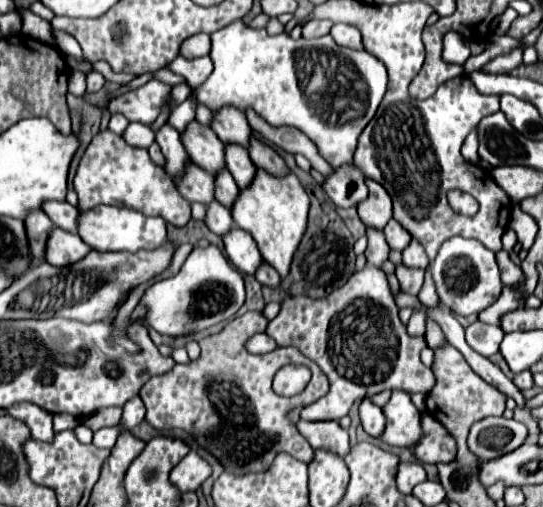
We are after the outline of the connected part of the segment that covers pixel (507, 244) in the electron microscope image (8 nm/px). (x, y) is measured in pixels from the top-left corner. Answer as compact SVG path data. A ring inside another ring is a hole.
M508 228L503 236L502 236L502 248L509 253L510 258L512 261L517 264L521 265L521 260L519 259L517 253L514 252L513 248L517 243L517 236L511 228Z

